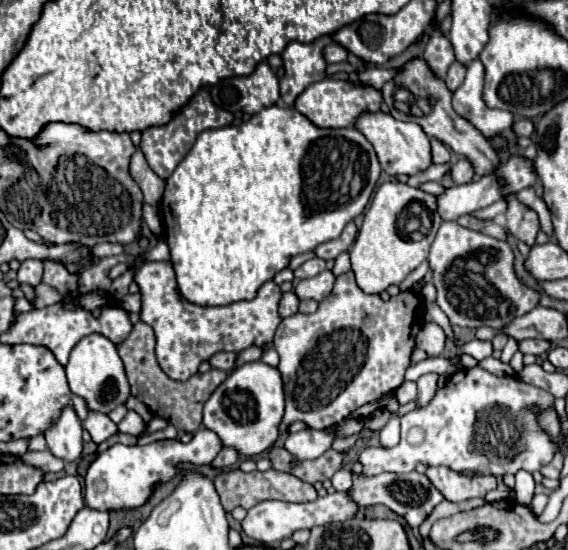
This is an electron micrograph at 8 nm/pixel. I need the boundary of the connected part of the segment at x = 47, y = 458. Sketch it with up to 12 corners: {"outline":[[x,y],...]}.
{"outline":[[50,451],[24,453],[24,463],[44,471],[58,473],[64,461]]}

